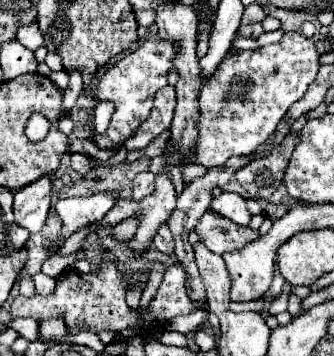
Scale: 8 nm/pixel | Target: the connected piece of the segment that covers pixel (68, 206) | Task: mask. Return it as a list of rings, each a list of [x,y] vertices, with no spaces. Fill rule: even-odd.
[[[94,194],[94,196],[88,196],[88,198],[58,200],[58,204],[54,208],[64,222],[64,228],[62,228],[58,242],[54,242],[52,252],[56,252],[56,248],[62,246],[64,238],[72,236],[82,226],[88,226],[90,222],[102,220],[112,206],[114,206],[114,194]]]

